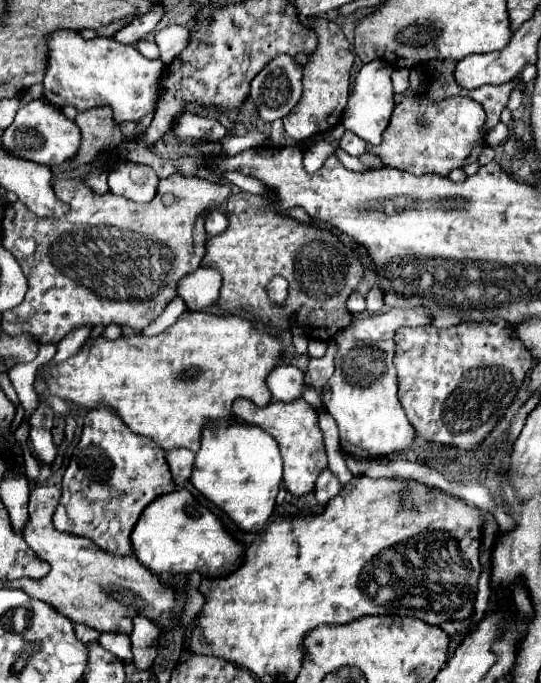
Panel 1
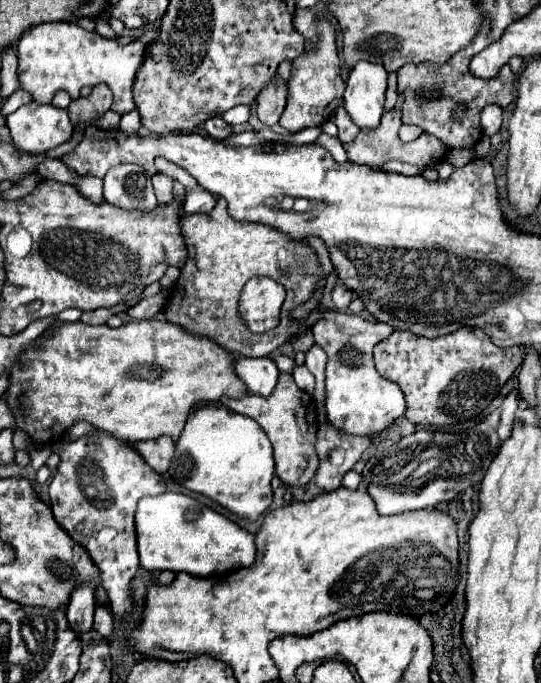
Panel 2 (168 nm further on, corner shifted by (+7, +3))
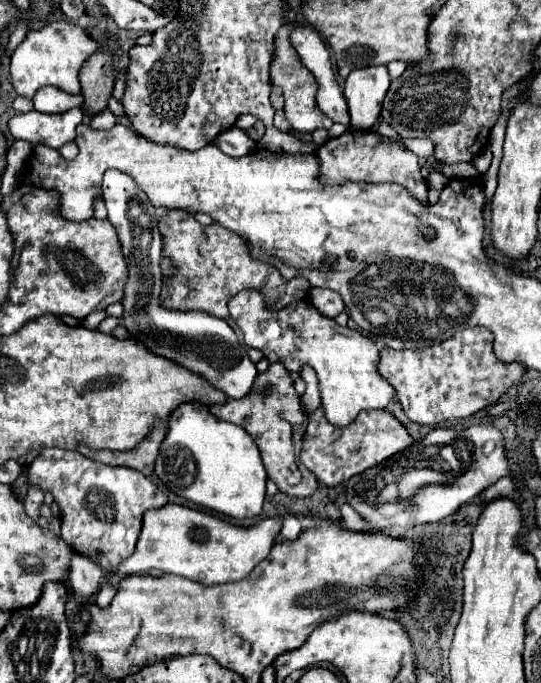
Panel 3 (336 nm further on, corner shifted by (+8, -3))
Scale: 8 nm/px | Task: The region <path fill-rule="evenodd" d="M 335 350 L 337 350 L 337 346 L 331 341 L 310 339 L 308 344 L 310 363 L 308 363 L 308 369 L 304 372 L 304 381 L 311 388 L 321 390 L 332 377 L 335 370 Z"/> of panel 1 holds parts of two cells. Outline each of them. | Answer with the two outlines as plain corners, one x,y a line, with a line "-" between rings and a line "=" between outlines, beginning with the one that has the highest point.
310,339
308,344
308,353
310,358
321,358
327,353
328,342
320,339
=
329,341
327,353
325,353
324,357
310,358
310,363
307,366
308,369
304,372
304,381
311,388
321,390
330,377
332,377
335,370
335,350
337,350
337,346

